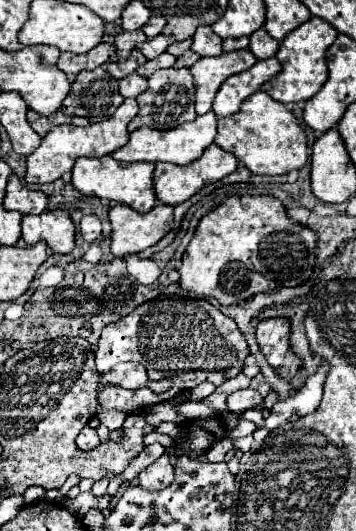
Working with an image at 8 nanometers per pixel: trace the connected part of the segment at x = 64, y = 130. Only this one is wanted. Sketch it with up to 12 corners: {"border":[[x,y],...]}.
{"border":[[125,99],[89,127],[53,127],[27,157],[25,181],[51,183],[79,157],[105,157],[129,139],[139,111]]}

